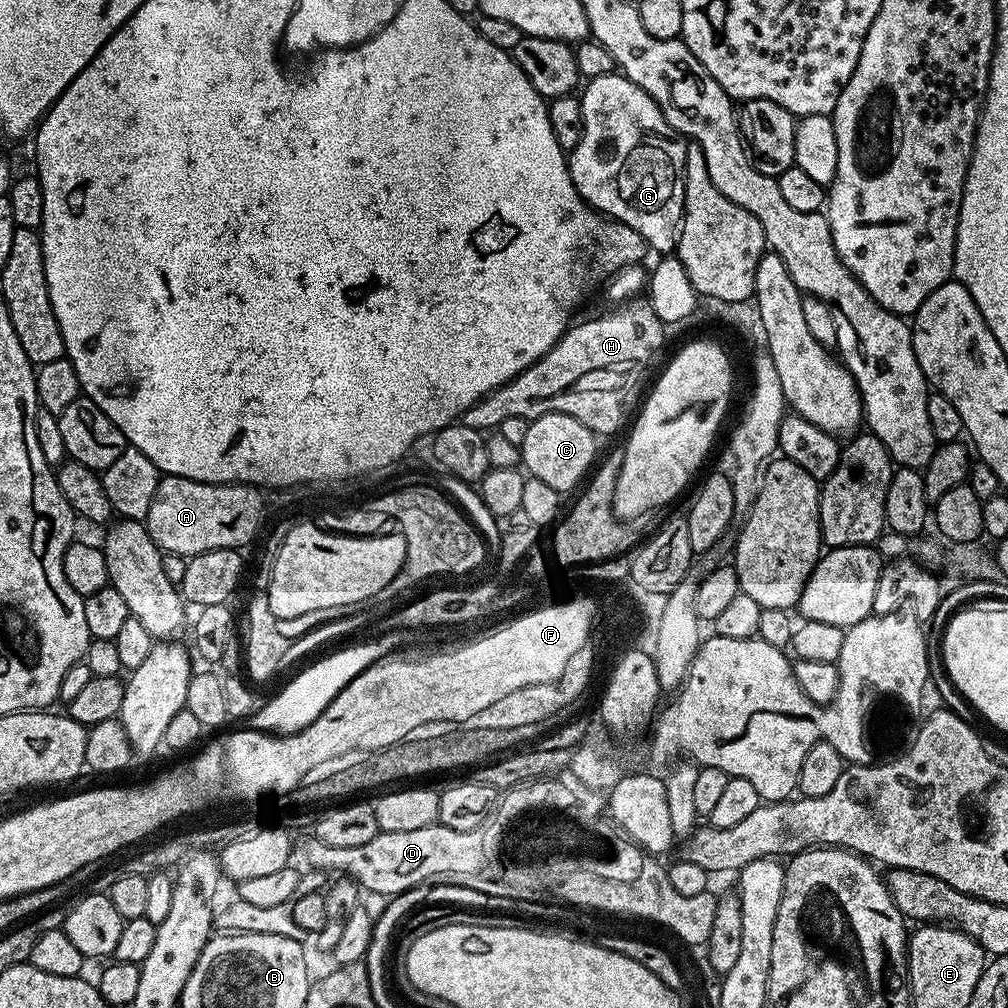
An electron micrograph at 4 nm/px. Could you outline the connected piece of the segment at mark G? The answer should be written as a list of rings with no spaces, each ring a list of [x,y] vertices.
[[[610,71],[605,76],[589,79],[583,85],[583,88],[584,92],[579,93],[580,105],[582,106],[582,122],[584,123],[582,126],[582,138],[575,150],[567,157],[568,169],[578,194],[584,198],[590,208],[596,209],[597,212],[611,218],[617,224],[630,226],[630,230],[637,232],[651,251],[653,248],[654,251],[658,252],[657,254],[675,253],[676,242],[680,234],[680,221],[684,218],[684,163],[686,162],[689,141],[668,125],[662,110],[654,102],[654,98],[650,98],[650,94],[646,94],[646,90],[642,90],[622,74]]]

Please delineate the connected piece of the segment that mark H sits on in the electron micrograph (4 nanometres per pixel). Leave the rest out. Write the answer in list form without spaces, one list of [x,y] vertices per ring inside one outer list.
[[[633,299],[617,308],[620,309],[609,316],[596,316],[593,320],[582,321],[581,324],[573,323],[558,343],[549,352],[542,354],[542,358],[538,358],[538,362],[474,402],[474,406],[470,406],[460,415],[459,423],[487,433],[489,430],[499,429],[506,418],[526,418],[531,422],[546,414],[566,414],[570,418],[578,418],[578,422],[582,422],[582,426],[589,428],[597,437],[614,435],[624,424],[624,408],[620,405],[624,396],[620,392],[626,391],[643,374],[652,355],[663,346],[666,331],[665,323],[643,299]]]

